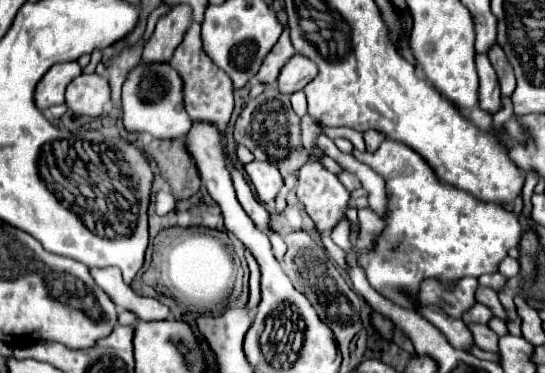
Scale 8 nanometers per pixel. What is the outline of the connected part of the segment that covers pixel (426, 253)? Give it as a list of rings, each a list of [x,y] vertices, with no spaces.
[[[385,139],[375,153],[359,152],[354,149],[353,154],[385,179],[385,195],[387,195],[387,215],[383,217],[385,227],[377,235],[375,245],[369,251],[359,253],[357,249],[353,249],[357,257],[357,265],[365,271],[367,281],[377,293],[401,305],[403,309],[415,309],[413,305],[419,297],[419,285],[425,279],[437,279],[441,285],[453,287],[463,277],[497,273],[497,267],[507,257],[507,251],[519,245],[523,229],[517,215],[523,208],[522,195],[517,197],[514,211],[511,213],[499,205],[481,203],[465,191],[439,183],[433,169],[411,147],[389,139]]]

